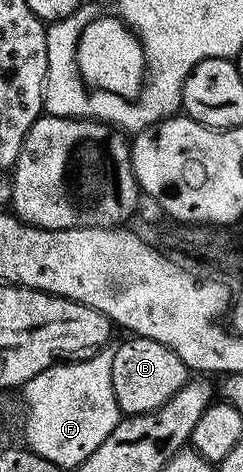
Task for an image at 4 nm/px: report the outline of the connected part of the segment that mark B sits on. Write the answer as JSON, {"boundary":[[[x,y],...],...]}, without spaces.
{"boundary":[[[128,337],[121,347],[115,348],[113,357],[114,397],[117,398],[117,403],[125,416],[150,413],[166,405],[166,401],[170,401],[170,397],[174,397],[174,393],[188,382],[189,378],[190,372],[187,365],[170,348],[158,341]]]}

